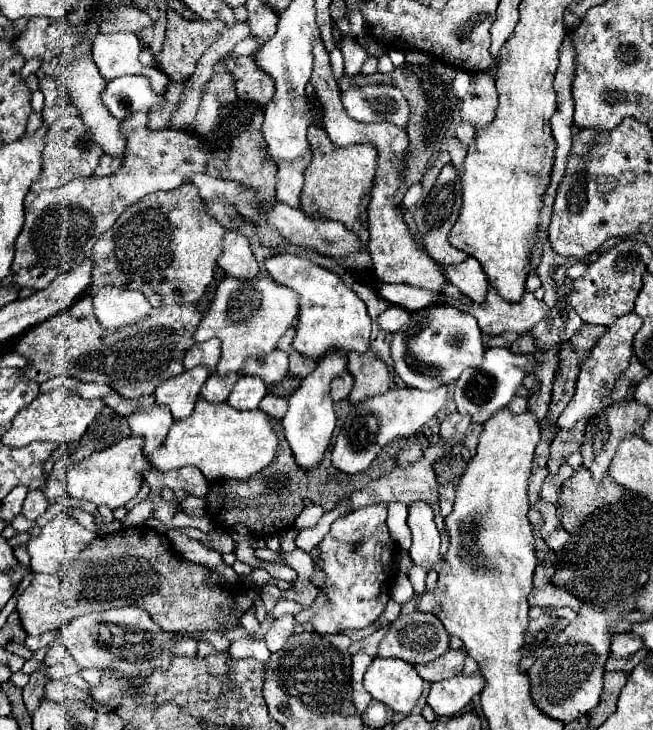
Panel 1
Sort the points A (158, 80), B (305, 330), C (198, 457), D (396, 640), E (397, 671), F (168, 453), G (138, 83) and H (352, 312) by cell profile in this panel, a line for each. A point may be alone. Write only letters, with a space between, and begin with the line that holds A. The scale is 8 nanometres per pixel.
A
B H
C F
D
E
G

